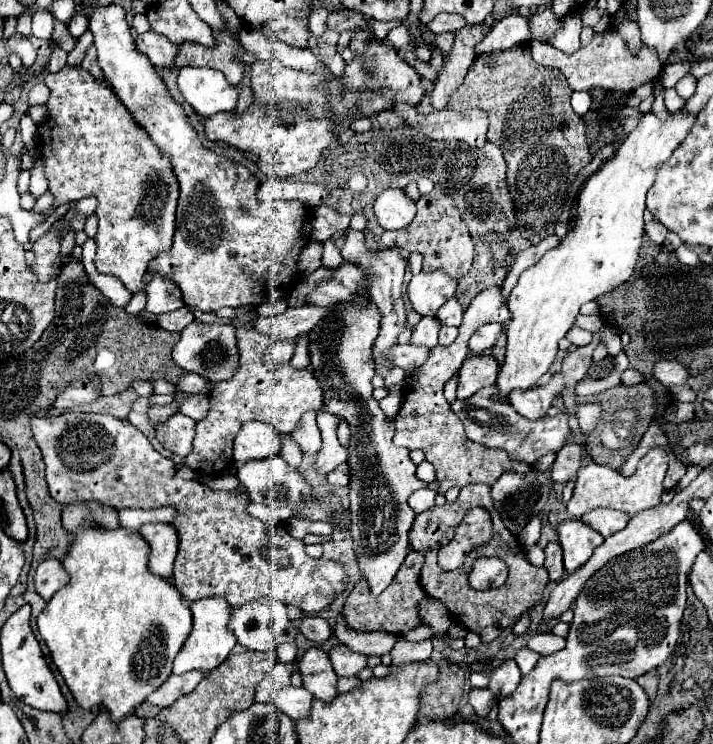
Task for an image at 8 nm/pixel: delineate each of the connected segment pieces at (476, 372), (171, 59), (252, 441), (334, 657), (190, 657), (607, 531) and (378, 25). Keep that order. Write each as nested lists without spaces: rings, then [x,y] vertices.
[[[469,355],[459,369],[457,399],[465,401],[471,395],[475,395],[479,389],[493,385],[497,379],[497,373],[499,373],[499,365],[495,357]]]
[[[153,31],[143,33],[137,37],[135,45],[137,45],[137,51],[147,55],[155,67],[165,67],[165,69],[175,67],[175,57],[177,57],[179,49],[163,35],[153,33]]]
[[[249,421],[239,429],[235,437],[233,463],[239,469],[251,459],[269,459],[271,455],[279,455],[281,447],[281,435],[275,429],[267,427],[265,423]]]
[[[335,645],[329,651],[329,657],[333,661],[333,669],[339,677],[353,677],[357,675],[361,669],[367,667],[367,655],[361,653],[353,653],[349,651],[349,647],[345,645]]]
[[[209,597],[209,599],[199,599],[199,601],[191,603],[193,631],[191,631],[191,637],[185,641],[183,649],[179,651],[179,655],[175,657],[175,663],[173,663],[175,675],[183,675],[183,673],[189,673],[195,669],[209,675],[215,667],[219,667],[229,657],[231,649],[237,643],[235,635],[227,629],[229,611],[231,611],[231,605],[221,597]]]
[[[595,509],[589,511],[581,517],[583,523],[591,525],[595,531],[599,531],[603,537],[613,535],[615,531],[621,531],[629,523],[629,515],[623,511],[613,511],[613,509]]]
[[[375,19],[371,21],[371,29],[373,29],[373,35],[377,39],[385,39],[387,33],[397,25],[399,25],[399,21],[375,21]]]

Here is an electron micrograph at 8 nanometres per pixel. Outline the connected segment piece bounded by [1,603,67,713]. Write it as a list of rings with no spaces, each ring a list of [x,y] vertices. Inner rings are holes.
[[[23,605],[17,609],[3,625],[1,629],[1,651],[3,651],[3,669],[9,681],[11,691],[15,697],[19,697],[23,703],[41,709],[41,711],[55,711],[55,713],[65,713],[67,711],[67,701],[55,681],[55,675],[51,673],[39,641],[35,639],[31,625],[29,625],[29,615],[31,615],[31,605]]]

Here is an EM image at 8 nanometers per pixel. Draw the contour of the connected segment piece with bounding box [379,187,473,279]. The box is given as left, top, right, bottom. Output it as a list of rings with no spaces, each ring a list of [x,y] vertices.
[[[435,187],[429,195],[417,201],[417,215],[413,223],[399,231],[385,231],[379,239],[381,249],[407,249],[423,255],[423,271],[443,269],[453,279],[461,279],[467,275],[473,261],[473,241],[467,233],[467,225],[459,217],[459,211],[449,195],[441,187]]]

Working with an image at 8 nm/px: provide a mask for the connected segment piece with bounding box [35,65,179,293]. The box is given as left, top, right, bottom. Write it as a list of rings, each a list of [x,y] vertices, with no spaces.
[[[67,65],[59,73],[45,73],[43,81],[51,89],[51,97],[47,101],[49,115],[37,127],[35,141],[37,145],[41,145],[37,149],[43,159],[43,171],[49,181],[49,191],[53,195],[53,207],[61,207],[65,205],[65,201],[77,201],[89,195],[97,197],[99,231],[95,235],[95,267],[99,273],[119,277],[131,293],[139,293],[145,287],[149,261],[155,255],[169,251],[173,243],[179,181],[175,179],[175,171],[171,171],[171,161],[159,151],[159,147],[155,147],[155,143],[151,143],[147,131],[139,127],[139,123],[131,117],[127,107],[123,107],[113,89],[97,81],[83,67]]]

